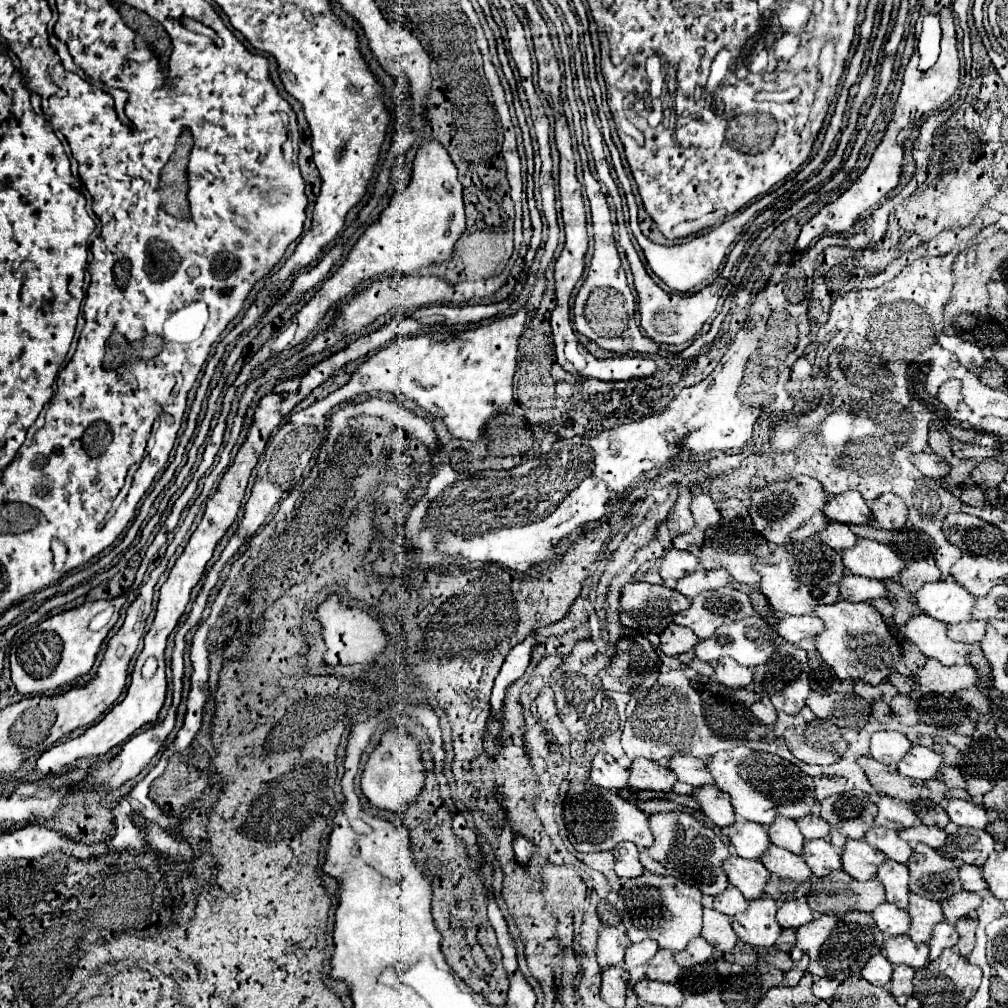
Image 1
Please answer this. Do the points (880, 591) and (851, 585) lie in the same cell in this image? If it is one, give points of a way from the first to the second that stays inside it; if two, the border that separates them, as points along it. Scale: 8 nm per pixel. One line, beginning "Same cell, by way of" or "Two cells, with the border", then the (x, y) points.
Same cell, by way of (866, 589)

